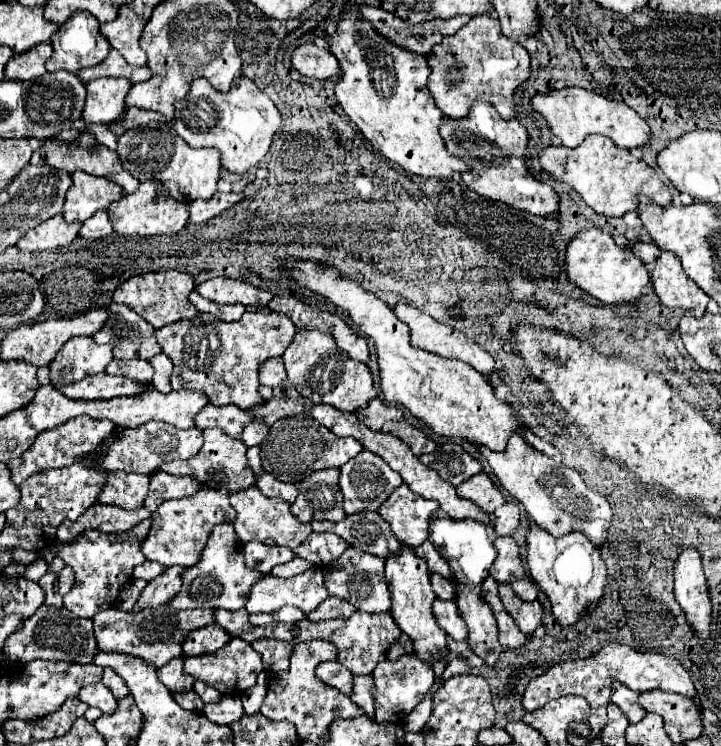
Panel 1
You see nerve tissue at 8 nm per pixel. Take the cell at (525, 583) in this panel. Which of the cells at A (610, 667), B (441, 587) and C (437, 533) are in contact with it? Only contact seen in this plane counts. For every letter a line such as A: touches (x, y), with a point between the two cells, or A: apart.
A: apart
B: apart
C: touches (495, 556)

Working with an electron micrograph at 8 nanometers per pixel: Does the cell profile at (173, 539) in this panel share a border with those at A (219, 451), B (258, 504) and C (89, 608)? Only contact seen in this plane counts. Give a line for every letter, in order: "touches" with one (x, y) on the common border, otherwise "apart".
A: touches (216, 489)
B: touches (232, 506)
C: touches (144, 539)

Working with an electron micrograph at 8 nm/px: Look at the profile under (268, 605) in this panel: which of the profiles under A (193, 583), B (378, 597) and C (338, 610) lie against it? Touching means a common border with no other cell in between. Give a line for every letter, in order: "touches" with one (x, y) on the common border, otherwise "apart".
A: touches (250, 591)
B: touches (323, 581)
C: touches (318, 605)

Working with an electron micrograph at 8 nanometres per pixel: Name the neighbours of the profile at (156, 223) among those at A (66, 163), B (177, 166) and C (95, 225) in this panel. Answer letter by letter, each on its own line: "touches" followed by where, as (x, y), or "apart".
A: touches (133, 191)
B: touches (165, 188)
C: touches (109, 221)

